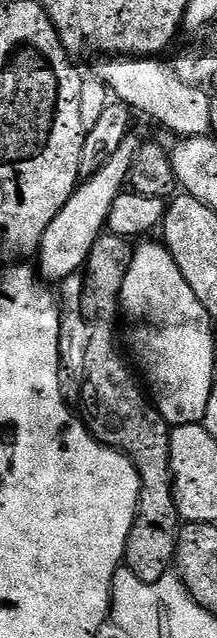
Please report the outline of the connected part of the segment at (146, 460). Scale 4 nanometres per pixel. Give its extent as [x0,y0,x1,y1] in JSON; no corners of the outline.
[80,232,182,583]

